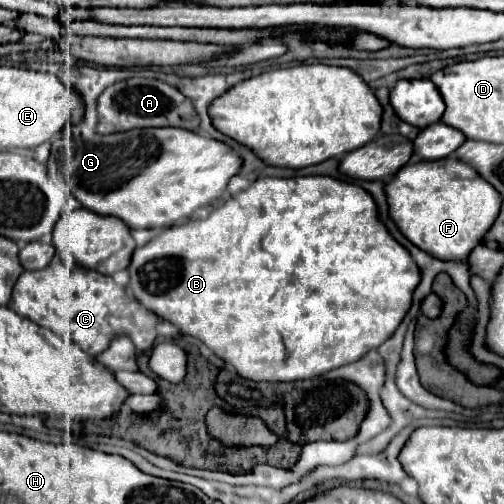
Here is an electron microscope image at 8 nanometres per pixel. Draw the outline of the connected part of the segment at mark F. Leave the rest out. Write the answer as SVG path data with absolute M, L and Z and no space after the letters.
M451 156L435 162L409 162L385 186L389 214L401 234L439 260L465 260L501 212L499 192L477 170Z

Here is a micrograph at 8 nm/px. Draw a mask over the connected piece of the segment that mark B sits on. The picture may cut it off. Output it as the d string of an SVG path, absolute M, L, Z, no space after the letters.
M297 176L297 178L261 178L247 190L227 200L221 208L213 210L209 218L187 222L183 226L171 226L161 236L153 238L143 248L133 252L133 264L129 268L131 282L129 294L135 296L145 308L175 324L183 334L205 342L229 368L233 366L241 378L255 382L297 382L323 376L325 372L359 360L369 350L377 350L403 322L411 304L413 292L421 282L421 270L417 268L411 254L395 242L379 220L377 204L373 196L357 184L337 180L331 176Z

